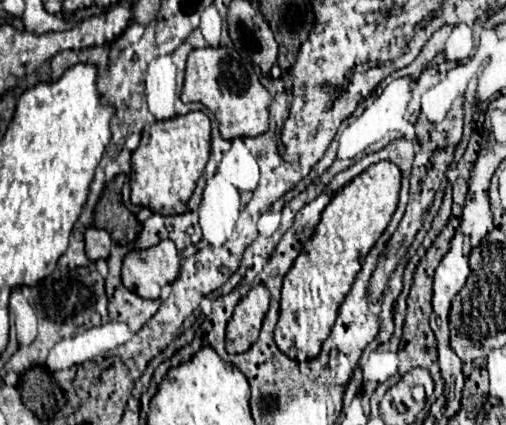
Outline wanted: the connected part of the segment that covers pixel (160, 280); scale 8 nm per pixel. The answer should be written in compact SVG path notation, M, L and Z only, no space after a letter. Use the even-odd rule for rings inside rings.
M171 240L145 250L131 250L123 260L123 286L141 298L159 298L165 284L173 284L181 272L181 260Z

